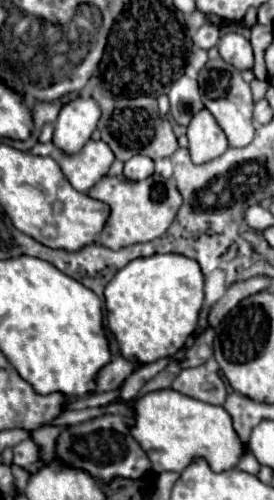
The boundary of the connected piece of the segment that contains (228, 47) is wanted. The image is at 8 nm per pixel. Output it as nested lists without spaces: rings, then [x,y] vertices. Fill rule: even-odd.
[[[228,31],[220,37],[218,43],[220,49],[220,57],[224,61],[228,61],[230,65],[234,65],[236,69],[244,71],[244,69],[252,69],[254,67],[254,55],[252,55],[252,45],[250,41],[236,33],[236,31]]]

